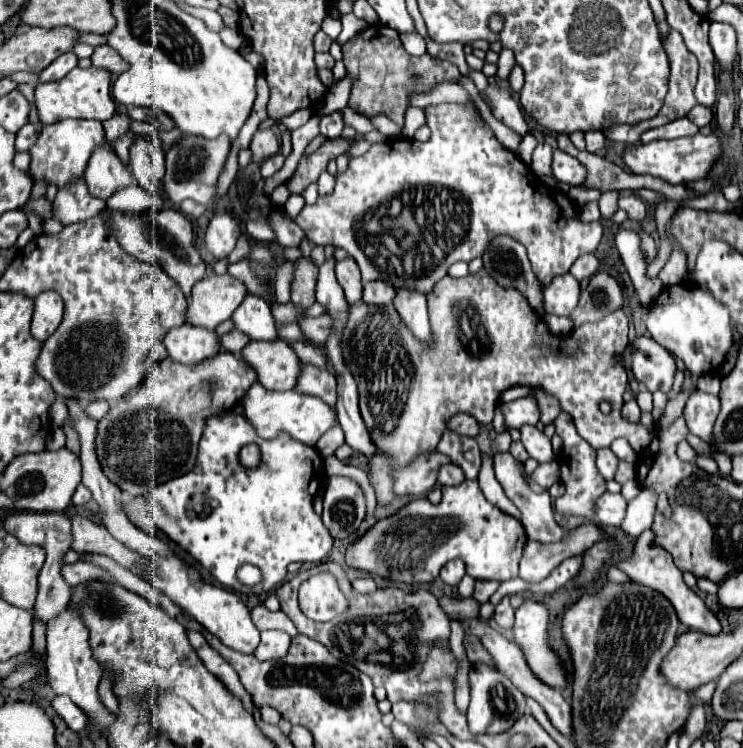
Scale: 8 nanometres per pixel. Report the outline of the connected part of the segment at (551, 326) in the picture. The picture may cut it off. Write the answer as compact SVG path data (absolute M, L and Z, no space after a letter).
M546 314L546 316L544 316L544 322L546 322L548 330L550 330L552 334L558 334L558 336L562 336L562 334L570 334L570 330L574 328L572 320L568 320L568 318L560 318L560 316L550 316L550 314Z

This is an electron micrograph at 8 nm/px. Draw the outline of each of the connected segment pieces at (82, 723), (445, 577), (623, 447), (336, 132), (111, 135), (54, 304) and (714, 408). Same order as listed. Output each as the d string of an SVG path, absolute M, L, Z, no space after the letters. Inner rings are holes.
M56 696L56 698L52 700L52 708L54 708L54 712L66 722L66 726L68 726L70 730L80 732L80 730L84 730L84 728L88 726L86 714L84 714L70 698L66 698L66 696Z
M450 560L450 562L442 568L440 578L442 578L442 582L448 584L448 586L458 586L458 582L462 580L464 574L466 574L466 572L464 572L464 562L462 562L462 560Z
M624 438L614 440L610 448L619 459L631 463L635 463L637 461L637 454L633 451L629 443Z
M334 112L330 116L324 116L322 122L320 122L320 132L324 136L328 136L328 138L338 138L342 130L344 130L344 122L342 122L340 112Z
M114 114L110 120L102 122L102 126L104 126L104 132L106 132L108 142L114 144L116 138L120 138L124 132L128 132L130 118L128 118L128 114Z
M42 292L34 298L34 316L32 316L32 336L44 342L62 322L64 302L58 292Z
M696 390L688 398L682 416L686 418L688 430L692 434L700 436L702 440L710 440L710 434L714 430L714 422L718 418L718 410L720 410L720 400L716 396Z

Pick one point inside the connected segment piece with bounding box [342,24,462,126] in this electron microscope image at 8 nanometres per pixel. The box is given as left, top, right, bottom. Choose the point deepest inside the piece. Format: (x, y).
(384, 76)

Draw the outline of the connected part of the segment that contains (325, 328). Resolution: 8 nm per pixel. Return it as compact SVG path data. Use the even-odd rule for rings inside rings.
M322 314L318 318L304 318L300 324L302 332L318 344L324 344L326 338L330 338L330 326L332 326L330 314Z

